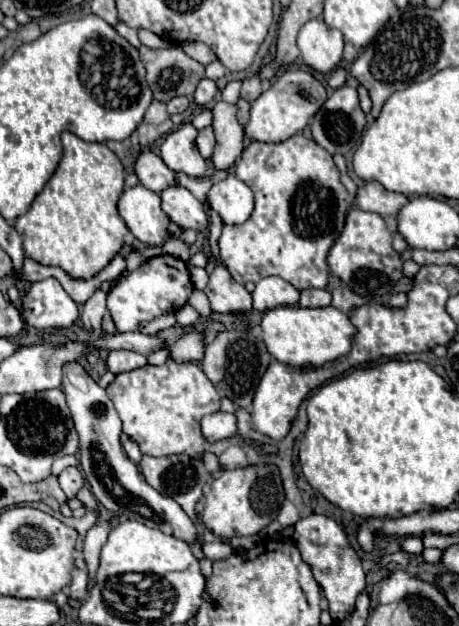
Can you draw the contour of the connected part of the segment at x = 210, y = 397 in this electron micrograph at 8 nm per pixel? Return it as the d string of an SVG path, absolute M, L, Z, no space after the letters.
M168 356L168 360L162 366L146 364L142 368L130 370L130 372L120 372L114 378L114 382L106 388L106 392L108 392L108 398L114 402L114 408L124 424L122 432L138 442L142 454L148 454L148 456L168 456L168 454L198 456L206 450L206 452L214 452L216 456L220 456L228 446L228 444L210 446L202 438L200 418L206 414L212 414L214 410L220 410L220 394L196 362L176 362L174 358Z

